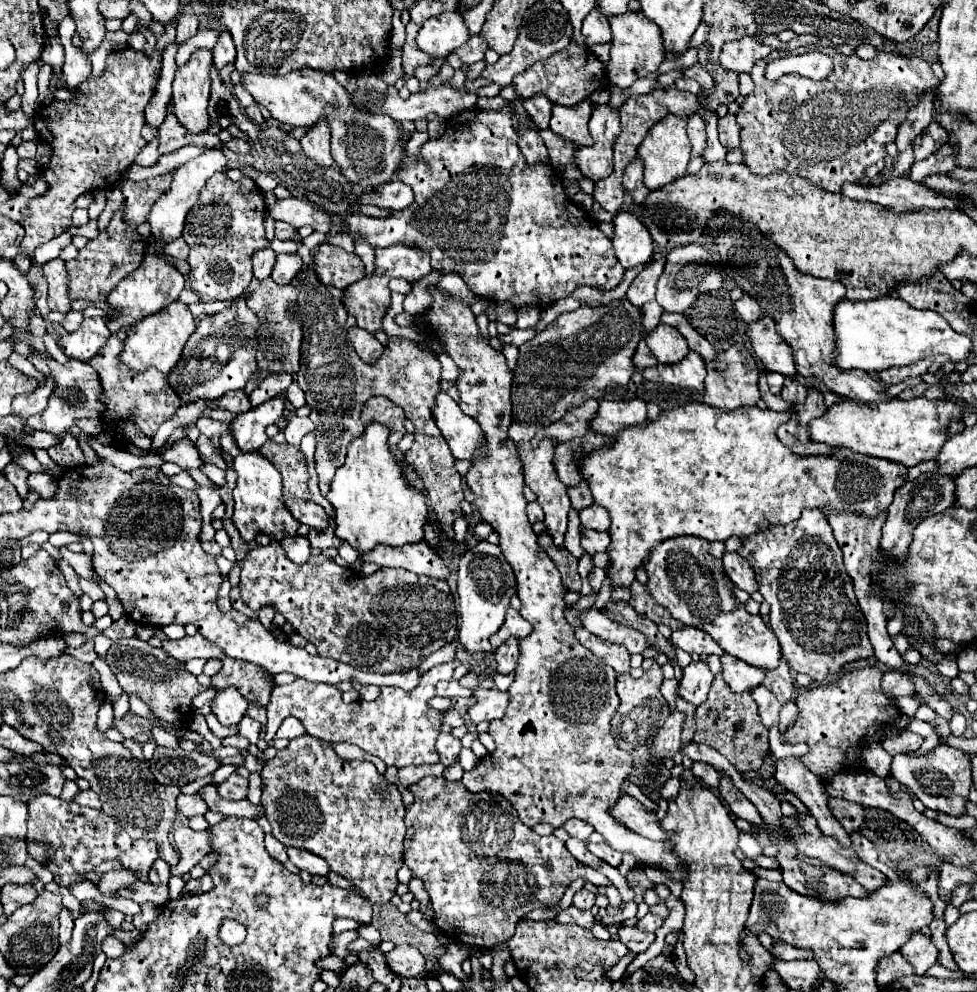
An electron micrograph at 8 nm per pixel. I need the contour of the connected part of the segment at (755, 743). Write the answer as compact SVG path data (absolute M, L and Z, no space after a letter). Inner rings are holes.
M718 673L714 677L708 699L700 707L696 707L694 723L694 741L720 751L736 767L736 771L750 773L762 767L768 753L768 729L760 723L758 707L750 691L744 691L744 695L734 695L734 691L728 691L728 683L724 683L722 675Z

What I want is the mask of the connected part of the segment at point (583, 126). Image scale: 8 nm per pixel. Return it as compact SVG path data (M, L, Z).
M584 99L584 103L576 103L576 107L554 105L550 129L568 141L588 147L588 145L592 145L592 137L588 131L590 109L592 109L590 99Z

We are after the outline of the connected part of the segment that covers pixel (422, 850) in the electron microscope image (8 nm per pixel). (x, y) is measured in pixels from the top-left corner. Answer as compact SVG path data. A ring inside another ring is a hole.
M428 776L422 783L418 785L412 785L408 787L412 793L414 793L414 803L406 809L406 841L404 841L404 865L412 871L414 877L422 879L424 883L424 889L428 891L430 899L432 899L432 907L434 907L434 923L440 931L446 931L446 935L454 941L460 941L464 945L476 945L476 947L486 947L486 949L492 949L494 945L498 943L504 943L508 941L512 935L514 935L514 927L516 923L532 909L538 909L538 907L544 907L544 905L554 905L562 899L564 891L568 889L568 883L574 881L574 879L584 879L584 881L590 881L594 885L610 885L610 879L606 875L602 875L600 871L592 869L592 867L584 867L582 863L576 863L572 859L572 853L566 851L564 843L558 841L554 835L550 837L544 837L544 851L542 851L542 837L536 835L530 827L524 827L524 823L520 823L520 817L516 815L516 809L512 807L512 803L508 803L508 799L504 799L502 795L488 795L488 791L482 791L480 795L472 795L464 785L462 781L446 781L443 776L434 777Z

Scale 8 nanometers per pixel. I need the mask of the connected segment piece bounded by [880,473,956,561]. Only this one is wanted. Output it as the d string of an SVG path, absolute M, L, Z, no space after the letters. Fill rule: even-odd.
M922 473L914 481L906 481L902 487L896 489L894 501L888 509L886 523L882 527L882 539L880 539L880 549L886 553L888 559L894 559L894 561L906 559L908 545L912 541L912 527L916 527L922 519L952 507L956 501L954 489L956 489L954 479L948 479L948 475L932 475L932 473Z

